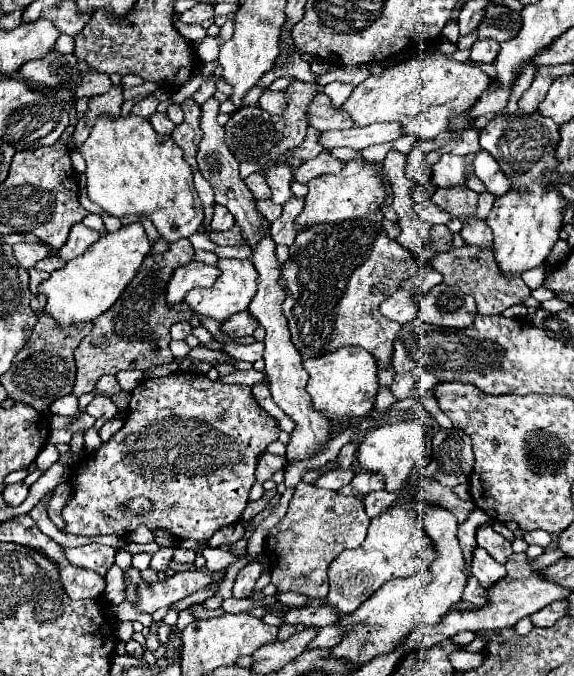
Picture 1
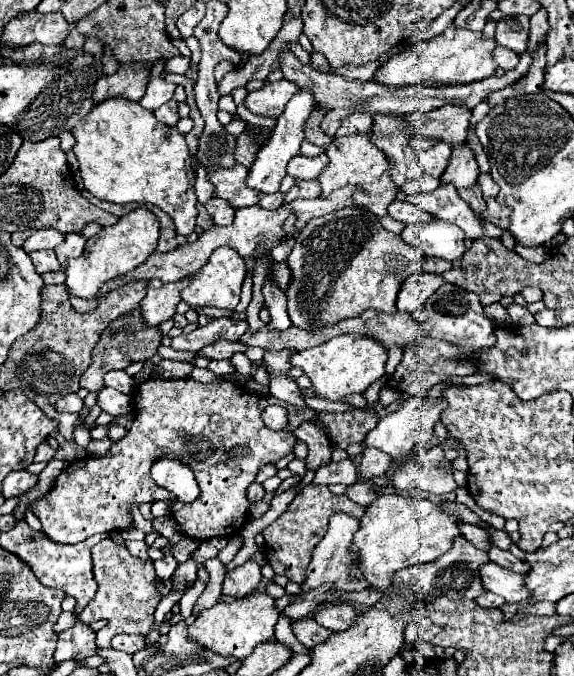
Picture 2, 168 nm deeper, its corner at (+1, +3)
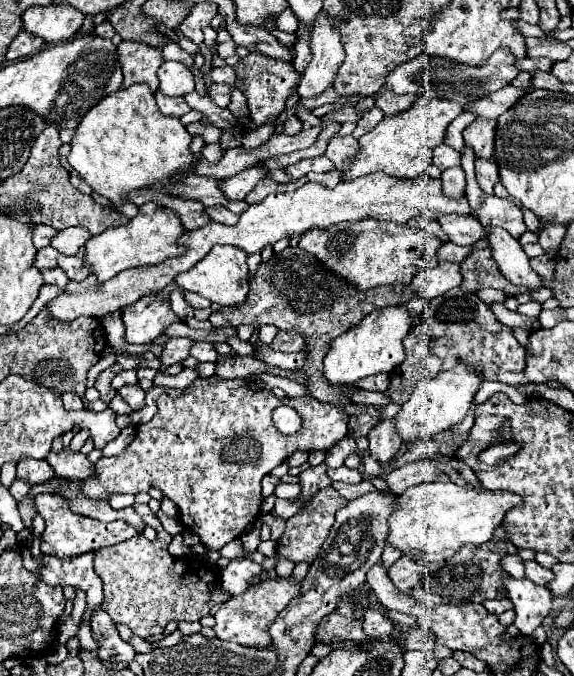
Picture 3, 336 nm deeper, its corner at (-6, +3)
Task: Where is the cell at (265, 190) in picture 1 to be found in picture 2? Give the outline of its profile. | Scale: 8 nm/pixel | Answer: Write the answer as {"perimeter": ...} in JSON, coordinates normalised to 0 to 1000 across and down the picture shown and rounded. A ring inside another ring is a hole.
{"perimeter":[[[411,241],[401,250],[373,250],[362,256],[362,268],[373,274],[373,291],[394,294],[408,309],[436,306],[453,297],[453,286],[429,277],[432,250]]]}

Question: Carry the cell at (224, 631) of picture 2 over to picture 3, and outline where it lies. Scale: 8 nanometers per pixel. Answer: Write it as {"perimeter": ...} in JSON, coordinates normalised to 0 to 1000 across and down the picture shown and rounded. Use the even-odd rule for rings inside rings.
{"perimeter":[[[465,857],[448,862],[444,868],[434,868],[423,880],[409,880],[399,889],[392,889],[382,904],[375,907],[375,939],[385,948],[406,948],[427,957],[444,957],[444,960],[469,960],[472,942],[465,936],[465,928],[472,919],[503,895],[507,886],[521,880],[524,865],[507,857]]]}

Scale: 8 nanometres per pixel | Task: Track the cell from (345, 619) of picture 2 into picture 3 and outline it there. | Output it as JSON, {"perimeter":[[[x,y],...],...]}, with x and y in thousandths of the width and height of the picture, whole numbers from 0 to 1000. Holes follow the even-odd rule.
{"perimeter":[[[639,901],[632,907],[632,933],[639,942],[664,942],[664,939],[678,939],[685,930],[685,922],[660,904]]]}

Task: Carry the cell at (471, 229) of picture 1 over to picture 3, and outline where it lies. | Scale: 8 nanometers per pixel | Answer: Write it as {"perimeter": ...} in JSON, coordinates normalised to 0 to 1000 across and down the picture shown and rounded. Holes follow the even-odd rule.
{"perimeter":[[[828,235],[828,259],[831,259],[831,271],[845,286],[859,286],[859,274],[869,268],[869,256],[866,256],[866,244],[859,235],[845,238],[845,235]]]}

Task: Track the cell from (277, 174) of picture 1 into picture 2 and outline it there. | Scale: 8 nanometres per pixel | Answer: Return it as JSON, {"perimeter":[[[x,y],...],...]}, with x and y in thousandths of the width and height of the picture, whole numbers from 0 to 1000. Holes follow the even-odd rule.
{"perimeter":[[[519,135],[502,149],[502,158],[495,161],[495,170],[484,173],[484,185],[477,188],[470,206],[449,223],[439,247],[432,250],[429,271],[432,271],[436,280],[456,283],[456,286],[481,286],[481,283],[488,283],[488,268],[498,259],[502,238],[523,226],[523,212],[530,209],[530,182],[540,173],[547,155],[551,155],[551,146],[547,146],[547,138],[544,135]]]}

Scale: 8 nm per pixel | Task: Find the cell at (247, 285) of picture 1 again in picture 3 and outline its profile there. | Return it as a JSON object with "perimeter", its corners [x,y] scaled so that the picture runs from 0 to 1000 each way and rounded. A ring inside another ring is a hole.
{"perimeter":[[[378,362],[361,380],[354,380],[343,392],[336,392],[326,404],[305,410],[305,419],[326,430],[336,430],[368,448],[382,448],[385,454],[413,454],[430,442],[434,419],[430,419],[430,374],[416,371],[416,365],[389,365]]]}

